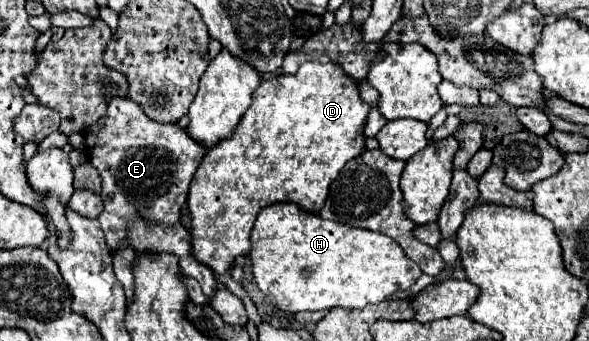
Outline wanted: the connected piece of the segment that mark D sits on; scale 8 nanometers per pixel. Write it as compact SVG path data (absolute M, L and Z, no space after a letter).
M305 62L299 72L295 74L279 74L275 76L273 80L263 80L257 90L253 92L253 100L251 100L251 106L249 110L245 112L245 116L241 118L241 122L237 124L237 128L233 130L233 134L229 138L223 138L221 142L217 142L213 146L213 150L209 150L201 162L201 166L197 168L195 172L195 178L189 186L189 198L187 198L187 210L189 210L189 220L191 220L191 228L189 228L189 234L191 234L191 246L193 246L193 256L197 258L197 262L209 266L215 274L227 274L239 256L247 256L251 252L251 230L253 230L253 224L255 224L255 218L259 214L261 208L265 206L271 206L275 202L295 202L299 204L301 208L305 208L307 212L313 212L317 214L321 210L321 206L325 204L325 198L327 198L327 190L329 190L329 184L337 178L339 170L347 164L347 160L355 158L357 154L361 154L365 150L365 136L363 136L363 128L365 128L365 120L367 120L367 112L369 112L369 104L365 104L361 98L359 98L359 92L357 92L357 86L353 82L353 78L349 74L345 74L339 66L333 66L333 64L319 64L319 62Z

